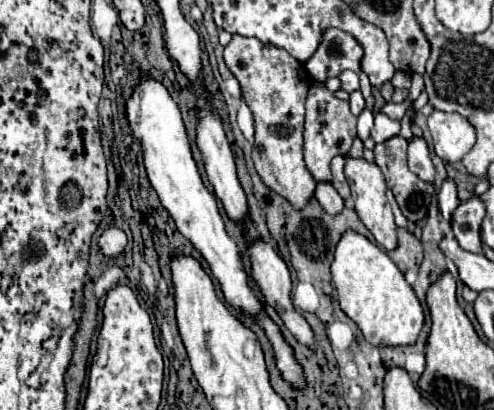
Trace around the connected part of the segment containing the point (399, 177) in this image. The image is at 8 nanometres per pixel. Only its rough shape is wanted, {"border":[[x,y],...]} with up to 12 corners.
{"border":[[408,142],[376,144],[375,163],[409,222],[427,216],[431,194],[409,170]]}

